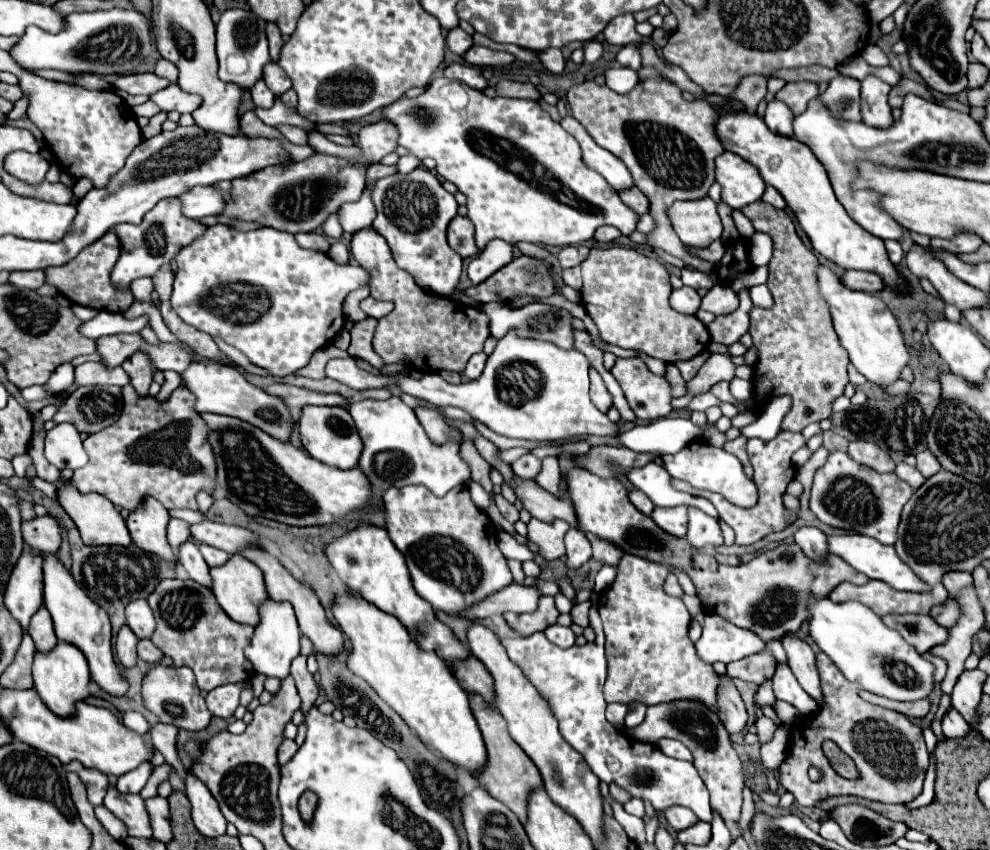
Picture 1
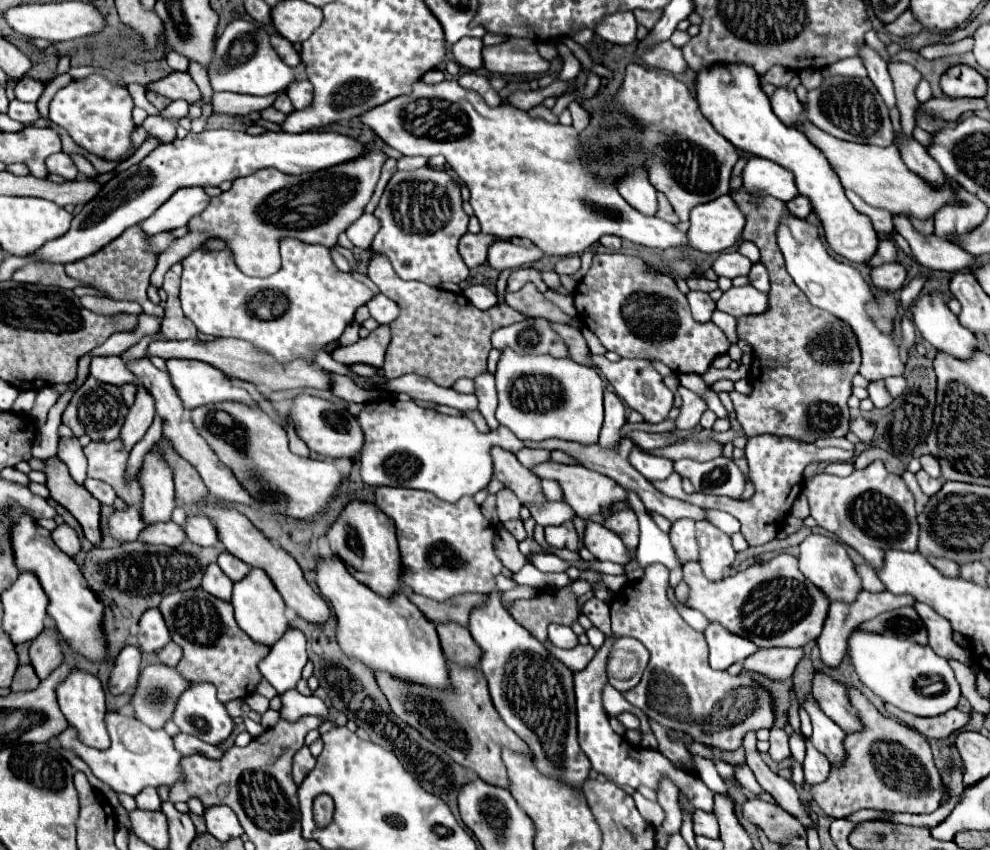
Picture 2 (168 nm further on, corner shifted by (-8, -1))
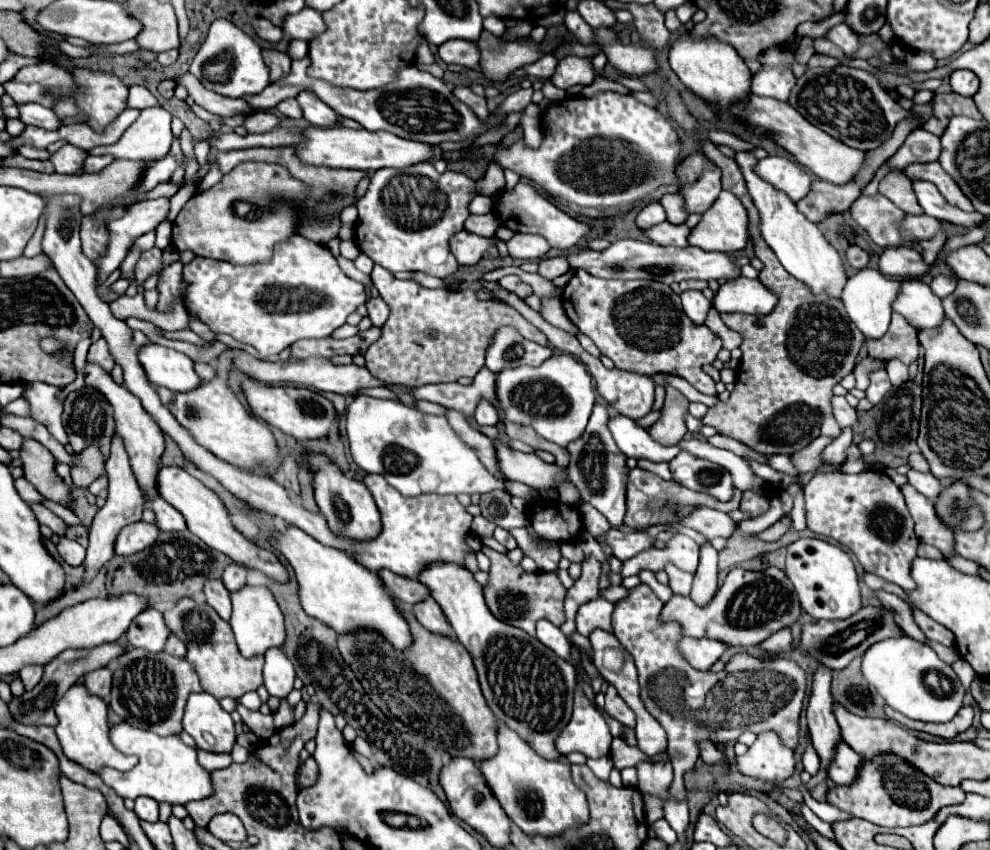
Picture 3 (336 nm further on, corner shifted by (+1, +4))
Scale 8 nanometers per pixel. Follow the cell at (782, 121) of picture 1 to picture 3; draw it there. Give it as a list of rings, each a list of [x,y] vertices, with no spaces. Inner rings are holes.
[[[763,67],[759,73],[753,75],[751,93],[759,97],[773,97],[779,101],[787,101],[793,85],[795,85],[795,77],[791,71]]]

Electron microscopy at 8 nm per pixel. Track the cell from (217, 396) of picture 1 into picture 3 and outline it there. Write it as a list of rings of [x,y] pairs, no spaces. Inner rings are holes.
[[[151,343],[141,347],[139,361],[149,375],[149,381],[157,387],[167,387],[175,393],[187,393],[203,383],[193,367],[193,361],[175,349]]]

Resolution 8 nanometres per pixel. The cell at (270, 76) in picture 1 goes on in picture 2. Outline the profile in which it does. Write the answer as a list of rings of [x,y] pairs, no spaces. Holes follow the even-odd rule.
[[[308,80],[292,82],[286,92],[296,110],[304,110],[308,108],[308,104],[312,104],[312,84]]]

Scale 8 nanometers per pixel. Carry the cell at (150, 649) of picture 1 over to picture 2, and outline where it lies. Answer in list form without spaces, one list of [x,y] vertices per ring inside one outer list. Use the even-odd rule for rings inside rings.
[[[168,642],[168,644],[158,652],[158,658],[160,658],[160,662],[166,664],[166,666],[176,666],[176,664],[180,662],[180,658],[182,658],[182,648],[180,648],[178,644],[174,644],[174,642]]]

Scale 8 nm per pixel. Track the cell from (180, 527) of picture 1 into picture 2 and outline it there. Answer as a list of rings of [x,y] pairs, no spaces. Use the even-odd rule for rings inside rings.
[[[164,522],[164,524],[146,526],[144,532],[140,532],[138,540],[142,540],[144,544],[164,544],[164,546],[176,548],[186,540],[186,536],[184,536],[184,530],[178,524]]]

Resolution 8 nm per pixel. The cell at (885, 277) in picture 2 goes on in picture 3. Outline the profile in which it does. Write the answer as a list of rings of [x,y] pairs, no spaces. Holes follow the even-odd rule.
[[[895,247],[895,249],[885,249],[879,257],[879,271],[887,277],[919,277],[927,273],[927,265],[921,259],[919,249],[911,247]]]

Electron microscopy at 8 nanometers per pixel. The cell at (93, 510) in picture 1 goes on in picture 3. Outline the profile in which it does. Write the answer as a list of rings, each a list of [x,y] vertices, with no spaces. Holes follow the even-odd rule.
[[[25,439],[21,447],[21,459],[23,459],[23,471],[25,479],[47,499],[57,501],[65,507],[73,505],[71,487],[57,475],[55,471],[55,457],[49,449],[45,449],[35,439]]]

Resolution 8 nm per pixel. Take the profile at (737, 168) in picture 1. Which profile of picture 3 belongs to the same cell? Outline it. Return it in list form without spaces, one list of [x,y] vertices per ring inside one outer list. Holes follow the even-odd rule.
[[[765,157],[757,161],[755,173],[795,203],[807,195],[811,185],[811,177],[785,157]]]

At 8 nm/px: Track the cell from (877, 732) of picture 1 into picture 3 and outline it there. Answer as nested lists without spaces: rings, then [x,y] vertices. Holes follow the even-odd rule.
[[[895,753],[873,755],[871,759],[863,757],[857,777],[849,785],[837,785],[825,795],[829,805],[881,827],[909,827],[925,823],[931,815],[935,815],[935,811],[939,811],[939,807],[955,805],[963,799],[965,791],[961,787],[947,787],[933,781],[921,769],[913,767]]]

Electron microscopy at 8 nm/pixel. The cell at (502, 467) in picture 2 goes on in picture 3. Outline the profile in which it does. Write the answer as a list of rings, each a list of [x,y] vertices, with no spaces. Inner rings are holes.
[[[447,411],[447,419],[451,423],[451,427],[455,429],[455,433],[469,445],[475,449],[477,457],[481,459],[481,463],[487,467],[487,471],[491,475],[495,475],[497,479],[505,481],[501,469],[499,469],[499,459],[497,459],[497,451],[495,451],[495,445],[489,437],[485,437],[483,433],[479,433],[475,427],[471,427],[465,417],[459,413],[459,411]]]

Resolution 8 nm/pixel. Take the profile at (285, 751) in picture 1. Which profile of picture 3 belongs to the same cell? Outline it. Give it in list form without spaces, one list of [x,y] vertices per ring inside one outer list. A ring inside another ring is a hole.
[[[309,757],[299,765],[299,787],[309,787],[311,783],[315,783],[315,775],[317,775],[317,763],[313,757]]]

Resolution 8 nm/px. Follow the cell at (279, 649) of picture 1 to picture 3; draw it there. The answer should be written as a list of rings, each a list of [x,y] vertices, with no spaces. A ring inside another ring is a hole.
[[[271,647],[265,653],[265,667],[263,667],[263,679],[269,695],[275,695],[279,699],[287,697],[293,689],[295,679],[295,667],[291,659],[285,655],[283,647]]]

